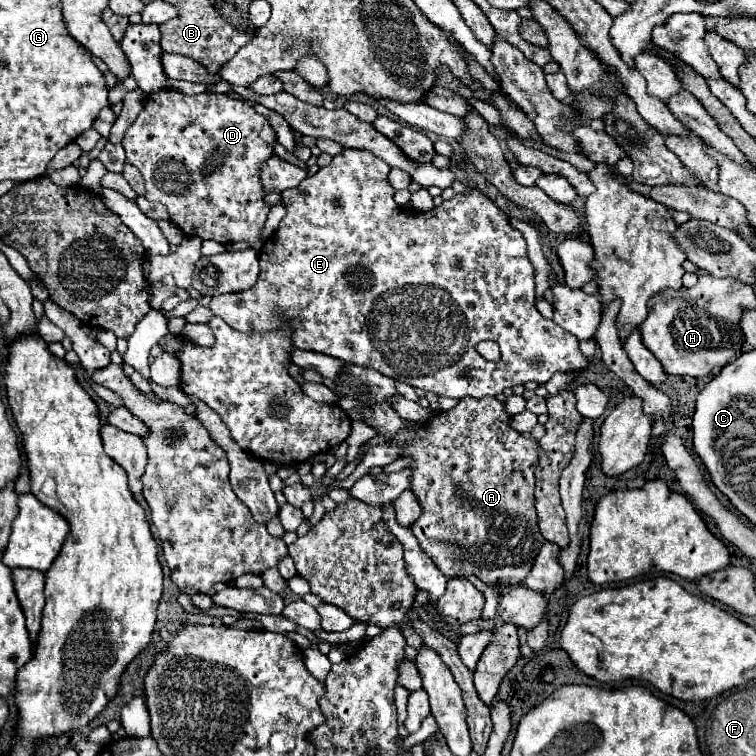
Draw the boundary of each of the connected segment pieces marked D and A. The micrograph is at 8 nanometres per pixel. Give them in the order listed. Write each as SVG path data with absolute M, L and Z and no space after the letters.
M161 90L147 98L145 108L139 112L121 144L127 152L127 162L137 166L145 178L147 200L165 204L171 220L185 234L219 244L247 242L255 250L263 246L261 230L271 206L265 202L259 168L275 154L277 144L277 134L267 116L257 114L247 102L229 98L227 94L203 92L189 96L177 90Z
M345 396L339 400L345 412L359 412L361 420L375 428L379 436L391 434L385 442L401 444L403 452L399 458L411 458L411 490L419 498L421 516L411 526L423 552L435 562L435 566L447 576L477 576L487 586L495 584L519 584L531 570L543 536L539 532L539 516L535 512L535 468L539 466L541 448L537 440L525 438L511 426L511 416L505 404L497 398L463 398L447 412L433 414L427 422L403 420L389 402L361 404L355 398Z

